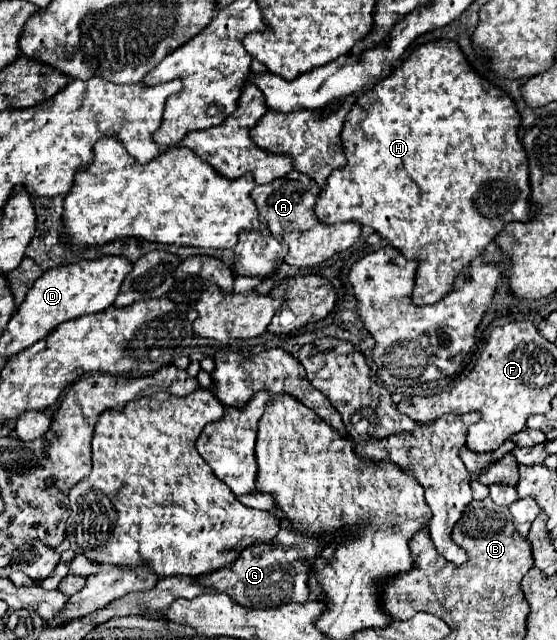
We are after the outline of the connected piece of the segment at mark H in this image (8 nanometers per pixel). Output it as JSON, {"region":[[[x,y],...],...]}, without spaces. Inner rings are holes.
{"region":[[[442,39],[442,41],[420,45],[386,79],[380,79],[372,89],[364,91],[356,99],[354,107],[348,111],[348,117],[344,121],[344,129],[340,133],[344,155],[346,155],[348,163],[346,163],[346,167],[342,167],[340,171],[334,171],[328,177],[328,183],[320,191],[318,201],[314,205],[316,219],[322,221],[324,225],[334,225],[334,223],[342,223],[342,221],[344,223],[346,221],[356,221],[360,225],[372,227],[382,239],[386,239],[390,243],[390,247],[394,245],[394,249],[398,249],[406,259],[418,261],[418,271],[416,271],[416,281],[414,281],[414,291],[412,291],[412,303],[416,303],[416,305],[436,303],[438,299],[442,299],[450,291],[456,275],[464,267],[468,267],[484,251],[484,247],[488,243],[494,241],[494,237],[504,229],[506,223],[528,221],[532,217],[534,209],[530,205],[528,159],[526,159],[524,147],[518,139],[518,127],[520,127],[520,115],[514,107],[514,101],[502,89],[494,87],[484,77],[480,77],[466,63],[458,43]]]}

